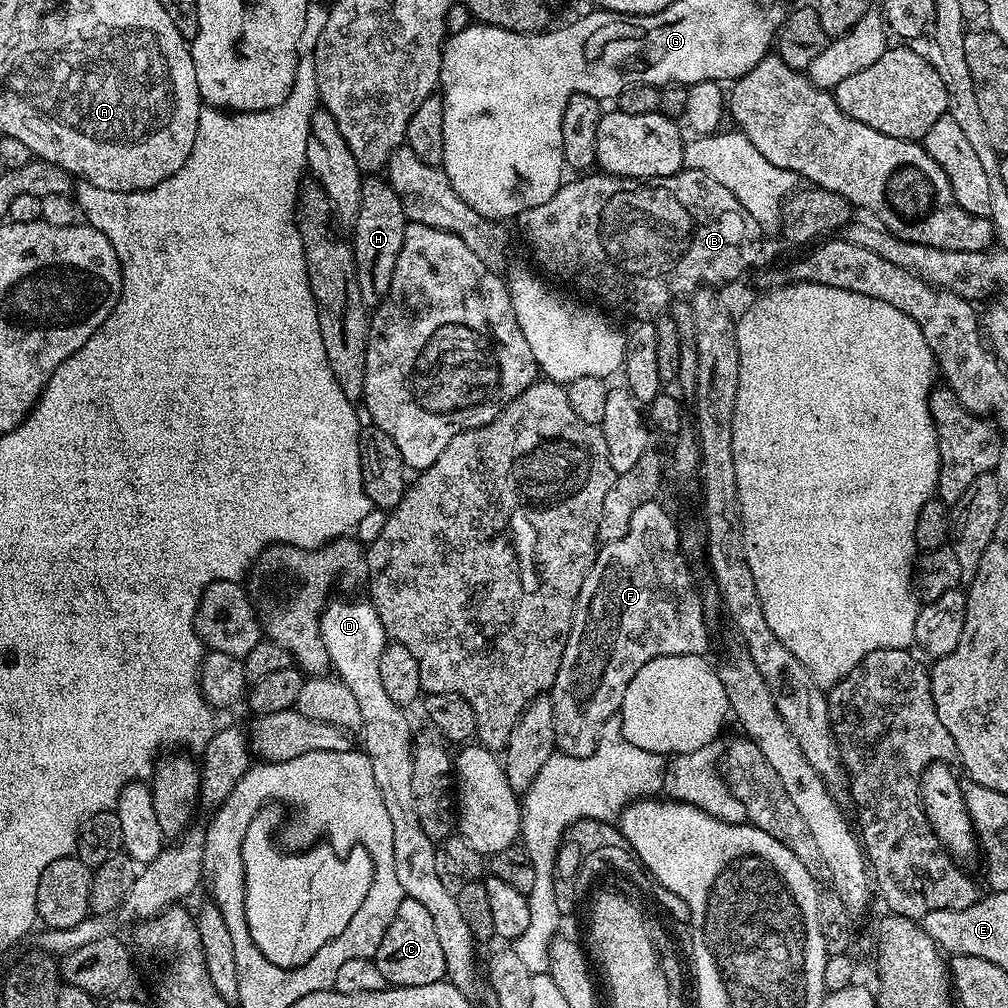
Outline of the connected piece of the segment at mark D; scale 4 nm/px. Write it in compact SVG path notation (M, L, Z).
M329 599L325 603L324 611L320 614L320 637L326 646L328 660L335 675L354 694L358 701L358 714L360 715L359 735L364 735L362 751L368 757L370 766L374 770L374 782L378 786L378 794L382 794L382 806L386 806L386 814L390 814L390 830L394 838L394 874L398 874L398 882L402 886L405 897L419 902L434 922L434 935L438 937L438 943L442 946L442 958L444 959L444 971L447 979L466 997L475 997L476 987L482 984L482 972L476 969L476 948L478 942L470 934L466 922L462 919L462 913L458 910L456 896L442 886L437 875L437 863L435 854L437 845L422 830L422 822L418 822L417 800L414 798L412 789L412 728L408 725L408 716L405 709L398 702L393 702L386 695L382 687L382 677L378 670L378 658L382 654L386 637L384 627L378 618L376 608L367 599L364 600L335 600Z

